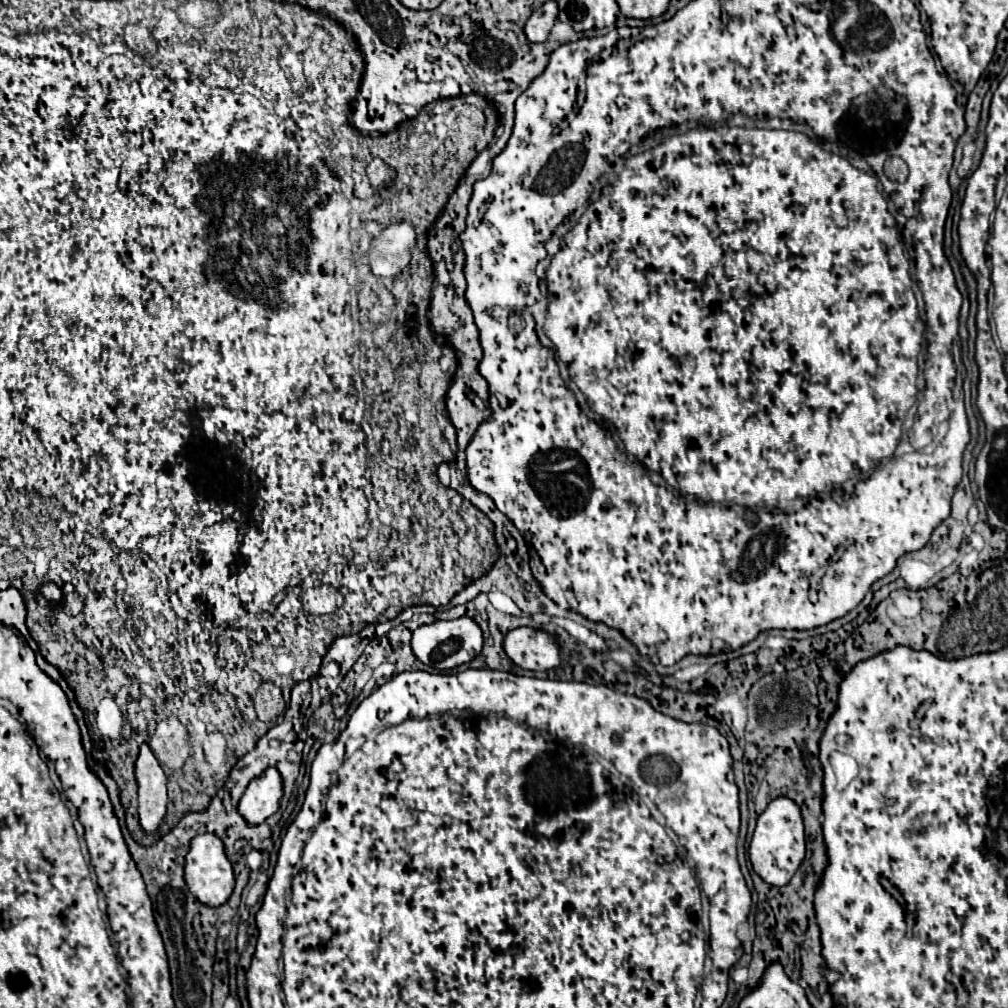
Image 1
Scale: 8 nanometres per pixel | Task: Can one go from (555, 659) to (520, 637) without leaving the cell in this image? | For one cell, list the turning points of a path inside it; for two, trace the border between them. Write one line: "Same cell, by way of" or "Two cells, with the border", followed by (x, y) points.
Same cell, by way of (536, 648)

